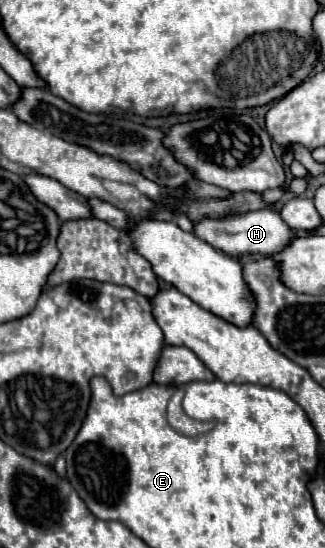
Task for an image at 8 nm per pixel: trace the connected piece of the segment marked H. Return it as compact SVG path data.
M262 209L262 211L250 211L242 215L226 215L222 219L202 219L194 223L194 235L210 243L212 247L220 249L226 255L242 257L242 255L268 255L268 253L280 253L288 241L292 241L294 231L284 225L282 217L276 211Z

